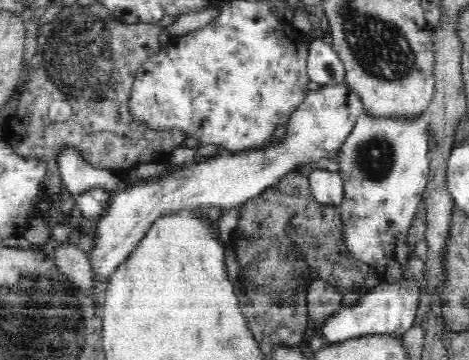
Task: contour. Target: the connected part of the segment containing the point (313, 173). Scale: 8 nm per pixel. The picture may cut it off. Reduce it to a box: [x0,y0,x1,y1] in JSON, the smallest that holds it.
[308,167,344,207]

